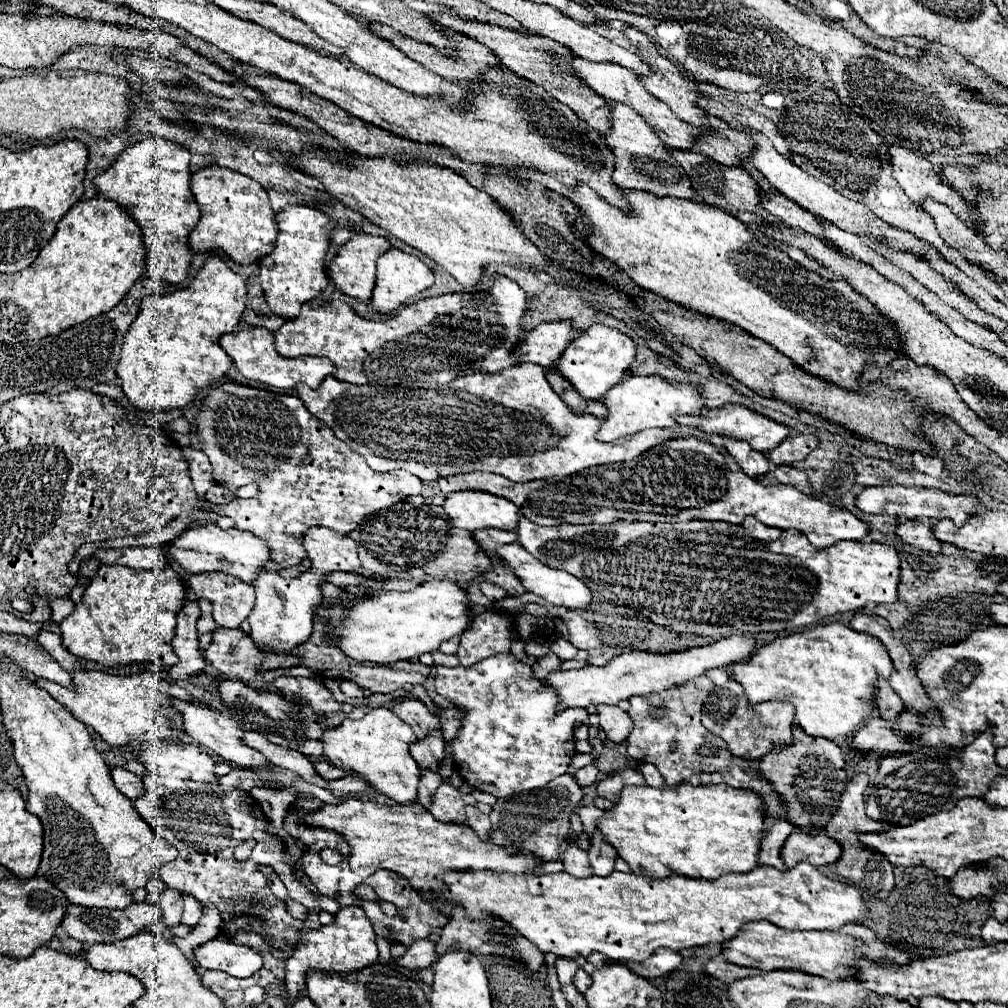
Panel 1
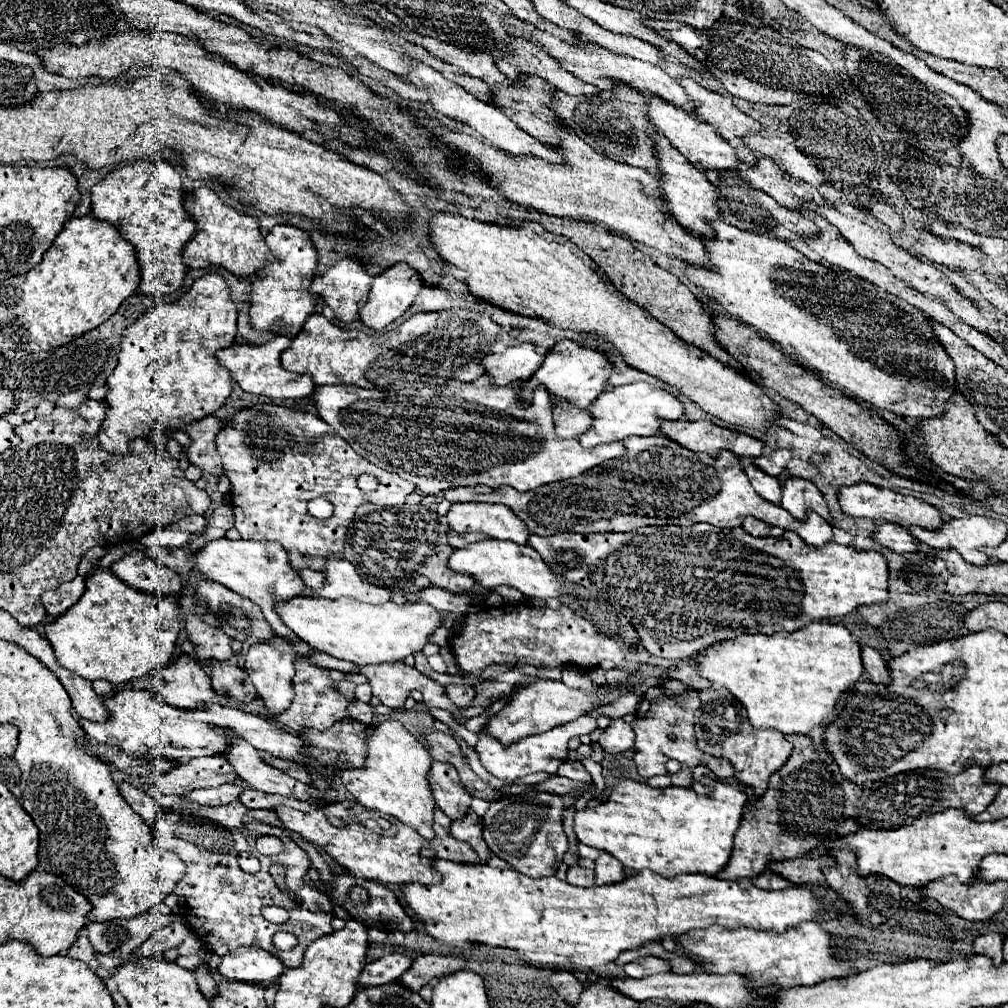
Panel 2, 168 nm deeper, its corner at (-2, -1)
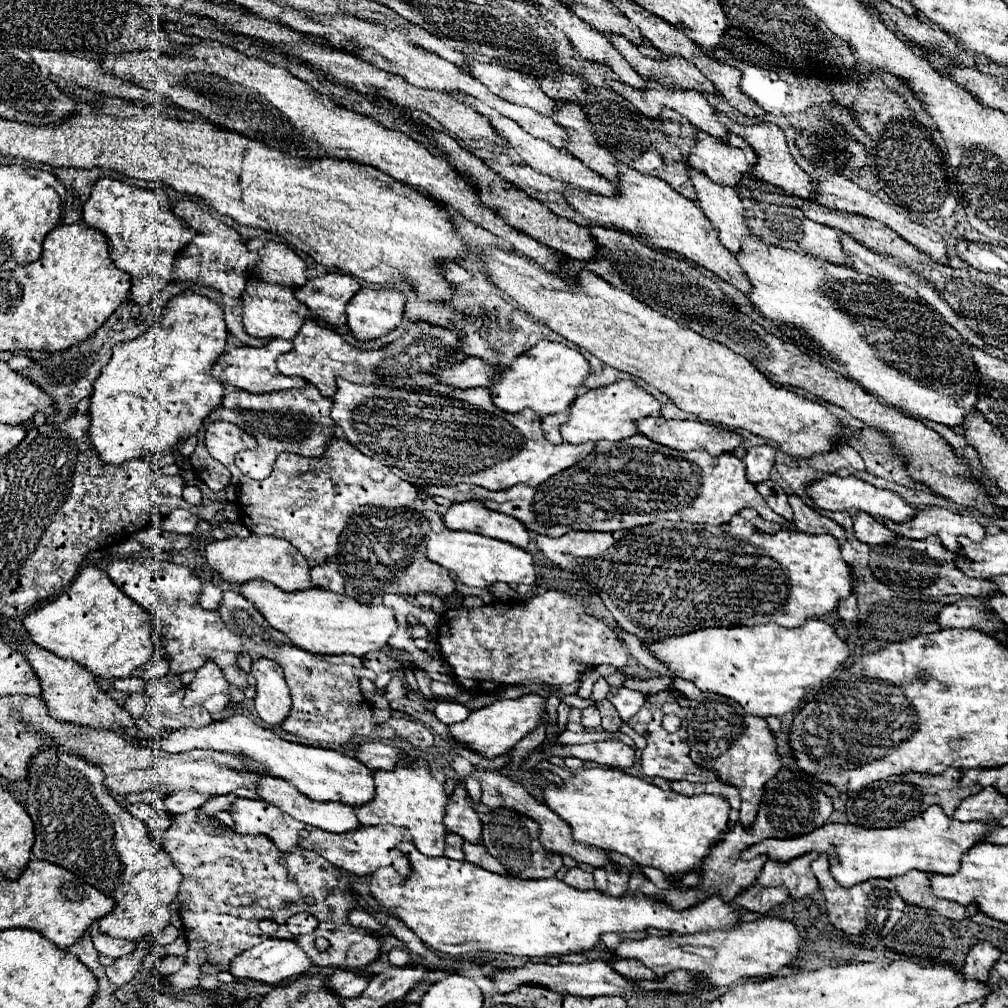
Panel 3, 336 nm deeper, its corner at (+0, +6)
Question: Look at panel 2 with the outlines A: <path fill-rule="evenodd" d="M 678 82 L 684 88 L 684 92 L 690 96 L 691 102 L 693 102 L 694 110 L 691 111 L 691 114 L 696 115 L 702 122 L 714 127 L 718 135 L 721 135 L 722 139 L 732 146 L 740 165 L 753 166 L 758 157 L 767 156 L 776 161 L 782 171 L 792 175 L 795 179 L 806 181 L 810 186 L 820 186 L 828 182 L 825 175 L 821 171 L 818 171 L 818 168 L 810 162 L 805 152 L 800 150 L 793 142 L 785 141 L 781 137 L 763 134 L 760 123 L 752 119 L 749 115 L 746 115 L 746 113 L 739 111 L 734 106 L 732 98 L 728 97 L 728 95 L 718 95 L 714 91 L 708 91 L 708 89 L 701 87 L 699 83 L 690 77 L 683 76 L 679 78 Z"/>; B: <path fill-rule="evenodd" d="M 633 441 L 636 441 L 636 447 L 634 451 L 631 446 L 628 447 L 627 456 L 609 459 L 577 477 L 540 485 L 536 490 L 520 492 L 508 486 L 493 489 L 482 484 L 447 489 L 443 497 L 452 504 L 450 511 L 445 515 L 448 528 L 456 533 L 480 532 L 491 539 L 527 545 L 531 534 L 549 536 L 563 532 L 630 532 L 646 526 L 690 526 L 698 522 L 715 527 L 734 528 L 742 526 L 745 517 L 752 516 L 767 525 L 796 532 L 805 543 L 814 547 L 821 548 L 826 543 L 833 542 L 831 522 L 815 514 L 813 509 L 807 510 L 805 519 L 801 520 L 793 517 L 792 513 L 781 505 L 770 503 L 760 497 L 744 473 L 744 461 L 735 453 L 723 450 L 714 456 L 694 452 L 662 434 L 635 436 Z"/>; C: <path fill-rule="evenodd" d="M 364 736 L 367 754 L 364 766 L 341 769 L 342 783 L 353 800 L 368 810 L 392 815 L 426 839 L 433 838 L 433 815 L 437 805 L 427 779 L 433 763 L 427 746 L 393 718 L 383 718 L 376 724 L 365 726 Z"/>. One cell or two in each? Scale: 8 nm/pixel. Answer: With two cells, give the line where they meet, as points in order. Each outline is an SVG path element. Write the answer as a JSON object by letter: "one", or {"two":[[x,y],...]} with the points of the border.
{"A":{"two":[[760,132],[756,131],[746,134],[741,139],[744,145],[758,156]]},"B":{"two":[[452,504],[459,501],[485,501],[506,504],[525,524],[530,534]]},"C":"one"}

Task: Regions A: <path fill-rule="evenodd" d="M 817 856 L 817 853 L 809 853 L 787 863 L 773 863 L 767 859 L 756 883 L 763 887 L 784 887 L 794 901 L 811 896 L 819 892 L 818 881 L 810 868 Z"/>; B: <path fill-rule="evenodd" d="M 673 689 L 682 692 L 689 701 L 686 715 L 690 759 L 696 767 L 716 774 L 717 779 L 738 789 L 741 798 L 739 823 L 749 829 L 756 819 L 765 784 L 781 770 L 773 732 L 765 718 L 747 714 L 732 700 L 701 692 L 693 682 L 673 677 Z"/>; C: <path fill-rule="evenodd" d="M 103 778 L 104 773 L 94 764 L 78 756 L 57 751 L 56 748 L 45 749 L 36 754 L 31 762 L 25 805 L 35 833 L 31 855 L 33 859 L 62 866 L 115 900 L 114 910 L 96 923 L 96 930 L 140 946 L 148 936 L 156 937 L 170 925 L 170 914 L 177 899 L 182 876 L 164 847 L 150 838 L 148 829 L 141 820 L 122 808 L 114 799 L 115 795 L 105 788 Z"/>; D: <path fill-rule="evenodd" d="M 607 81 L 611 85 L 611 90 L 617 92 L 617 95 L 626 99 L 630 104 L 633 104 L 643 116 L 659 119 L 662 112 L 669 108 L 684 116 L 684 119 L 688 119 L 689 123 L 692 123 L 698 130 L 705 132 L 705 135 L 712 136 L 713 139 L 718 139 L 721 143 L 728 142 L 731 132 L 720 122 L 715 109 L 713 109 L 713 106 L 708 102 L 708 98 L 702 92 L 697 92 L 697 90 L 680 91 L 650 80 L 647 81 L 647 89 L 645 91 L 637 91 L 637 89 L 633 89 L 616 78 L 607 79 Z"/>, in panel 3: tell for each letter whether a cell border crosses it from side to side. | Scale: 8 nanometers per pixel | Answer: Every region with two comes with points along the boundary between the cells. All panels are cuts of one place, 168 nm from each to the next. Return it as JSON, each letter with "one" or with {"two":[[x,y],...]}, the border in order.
{"A":"one","B":"one","C":"one","D":"one"}

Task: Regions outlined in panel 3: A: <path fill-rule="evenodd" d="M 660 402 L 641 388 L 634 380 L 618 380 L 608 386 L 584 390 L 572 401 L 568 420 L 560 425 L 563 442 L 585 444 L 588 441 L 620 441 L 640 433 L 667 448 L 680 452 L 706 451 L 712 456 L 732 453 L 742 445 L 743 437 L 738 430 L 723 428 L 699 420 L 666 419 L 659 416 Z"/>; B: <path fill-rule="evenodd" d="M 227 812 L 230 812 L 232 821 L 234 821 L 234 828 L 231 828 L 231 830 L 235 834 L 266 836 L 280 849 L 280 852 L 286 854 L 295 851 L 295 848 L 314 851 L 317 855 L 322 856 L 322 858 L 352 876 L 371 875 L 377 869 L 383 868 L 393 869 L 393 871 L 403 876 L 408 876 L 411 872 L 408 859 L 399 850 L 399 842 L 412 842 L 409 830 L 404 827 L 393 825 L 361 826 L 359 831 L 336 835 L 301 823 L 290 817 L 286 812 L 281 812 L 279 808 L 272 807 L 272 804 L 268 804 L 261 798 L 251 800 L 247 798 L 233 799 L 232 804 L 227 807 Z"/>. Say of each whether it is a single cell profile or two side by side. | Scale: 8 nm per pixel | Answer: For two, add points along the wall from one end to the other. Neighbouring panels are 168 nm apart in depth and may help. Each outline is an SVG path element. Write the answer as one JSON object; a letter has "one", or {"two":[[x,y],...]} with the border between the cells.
{"A":{"two":[[658,415],[647,415],[637,419],[634,422],[637,432]]},"B":"one"}

